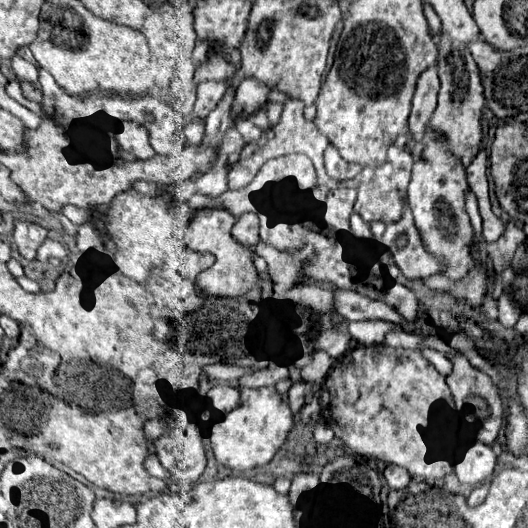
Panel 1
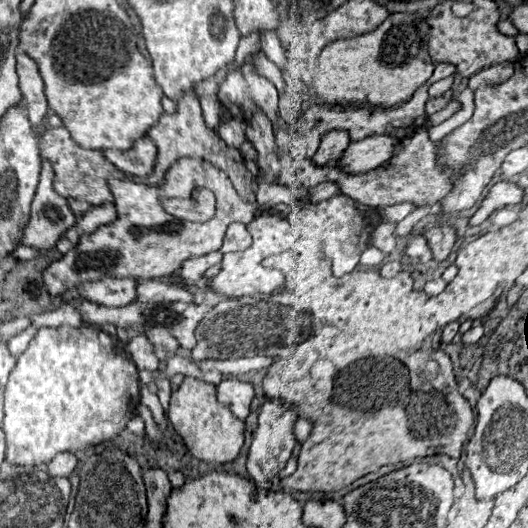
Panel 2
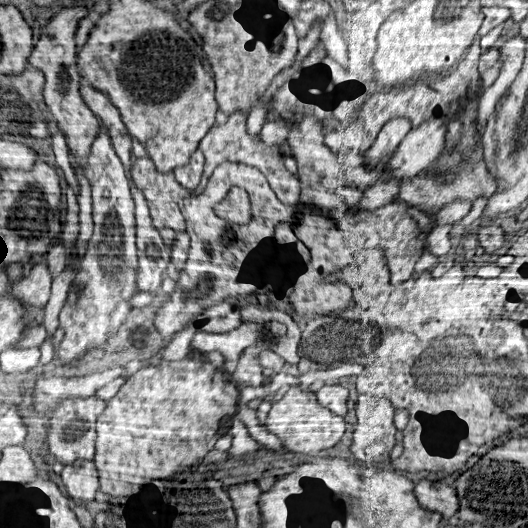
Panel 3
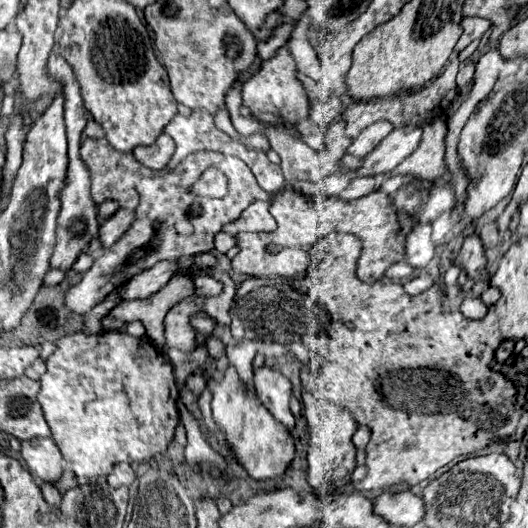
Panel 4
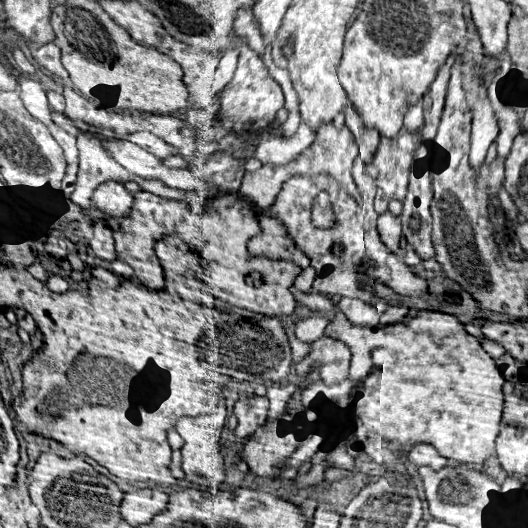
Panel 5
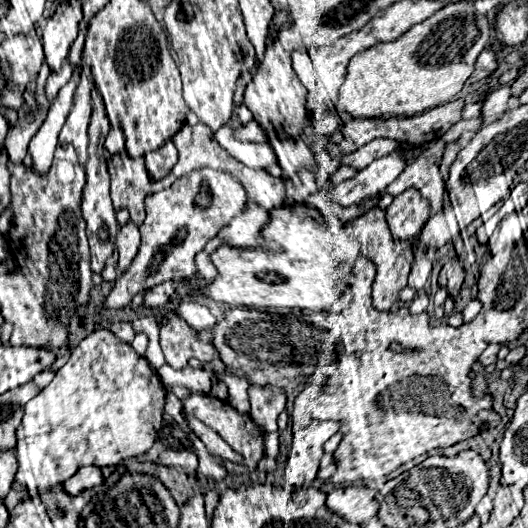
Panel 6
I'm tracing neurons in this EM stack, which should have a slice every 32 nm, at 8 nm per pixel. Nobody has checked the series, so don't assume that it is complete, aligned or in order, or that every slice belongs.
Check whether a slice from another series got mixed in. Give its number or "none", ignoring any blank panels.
none

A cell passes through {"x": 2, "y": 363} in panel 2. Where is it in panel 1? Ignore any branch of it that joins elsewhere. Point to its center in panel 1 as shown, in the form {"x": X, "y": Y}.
{"x": 478, "y": 398}

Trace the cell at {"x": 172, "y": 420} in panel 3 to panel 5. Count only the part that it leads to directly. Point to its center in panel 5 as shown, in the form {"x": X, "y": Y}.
{"x": 422, "y": 382}

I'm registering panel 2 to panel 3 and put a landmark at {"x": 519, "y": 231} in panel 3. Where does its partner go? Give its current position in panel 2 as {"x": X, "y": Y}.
{"x": 468, "y": 238}

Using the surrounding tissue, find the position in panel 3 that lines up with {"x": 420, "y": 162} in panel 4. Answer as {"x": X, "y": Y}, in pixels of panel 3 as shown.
{"x": 441, "y": 170}

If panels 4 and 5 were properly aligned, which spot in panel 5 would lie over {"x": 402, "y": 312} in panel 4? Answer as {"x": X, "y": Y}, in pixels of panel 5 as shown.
{"x": 124, "y": 308}

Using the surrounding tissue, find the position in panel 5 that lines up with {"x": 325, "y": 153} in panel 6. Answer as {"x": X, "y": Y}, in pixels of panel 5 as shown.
{"x": 197, "y": 144}

